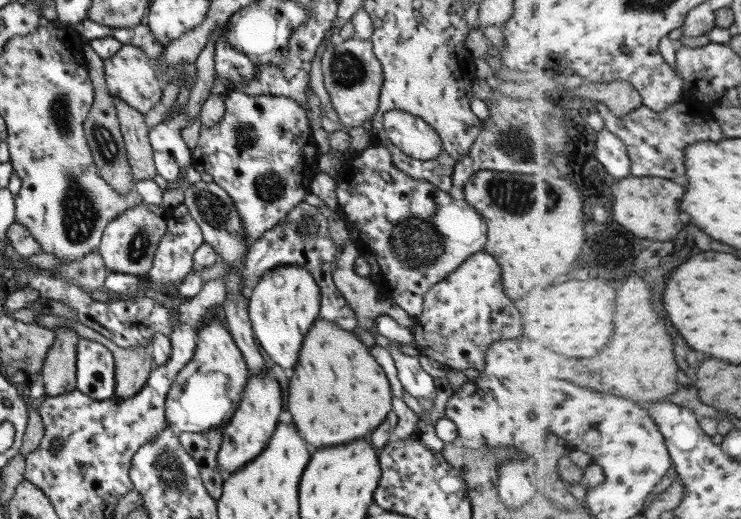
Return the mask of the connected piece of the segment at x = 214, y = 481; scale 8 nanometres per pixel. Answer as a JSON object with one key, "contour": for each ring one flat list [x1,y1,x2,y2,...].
{"contour":[[209,429,202,433,178,433,180,445,195,461,203,486,213,500,220,497,224,481,216,461,221,437,222,431,219,429]]}

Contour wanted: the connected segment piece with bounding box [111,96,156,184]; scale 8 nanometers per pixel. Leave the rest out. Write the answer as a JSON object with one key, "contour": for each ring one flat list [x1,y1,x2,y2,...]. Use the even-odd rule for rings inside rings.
{"contour":[[111,97,134,184,138,180,151,180,156,170,152,159,153,150,148,141,148,128,143,122,144,115,117,97]]}

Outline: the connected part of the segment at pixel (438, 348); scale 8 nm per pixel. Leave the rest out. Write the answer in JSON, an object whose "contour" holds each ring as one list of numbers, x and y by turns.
{"contour":[[477,252,473,256,469,256,463,263,459,264,458,268,455,268,454,272,451,272,446,278,443,278,440,282,437,282,433,287,424,294,424,303,421,308,421,315,415,320,415,325,412,327,411,334,415,341,416,349,419,354,440,362,447,368,455,370,467,370,467,368,473,368,473,370,480,371,484,367,484,357,486,356,487,349,490,344,493,344,496,340,507,340,511,338,517,338,521,336,521,324,519,324,519,312,513,308,513,304,503,296,503,290,501,290,501,278,499,278,499,264,485,252]]}

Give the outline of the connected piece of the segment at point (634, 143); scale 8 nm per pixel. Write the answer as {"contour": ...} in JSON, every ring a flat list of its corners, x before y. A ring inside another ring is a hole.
{"contour":[[694,94,684,96,667,111,661,112,641,106,629,115,619,117,605,103,598,103,596,108,605,119,606,128,617,133,629,146,634,177,671,178,679,180,679,184,687,184,687,146,695,144,695,140,723,140,723,130,717,128,719,121]]}

